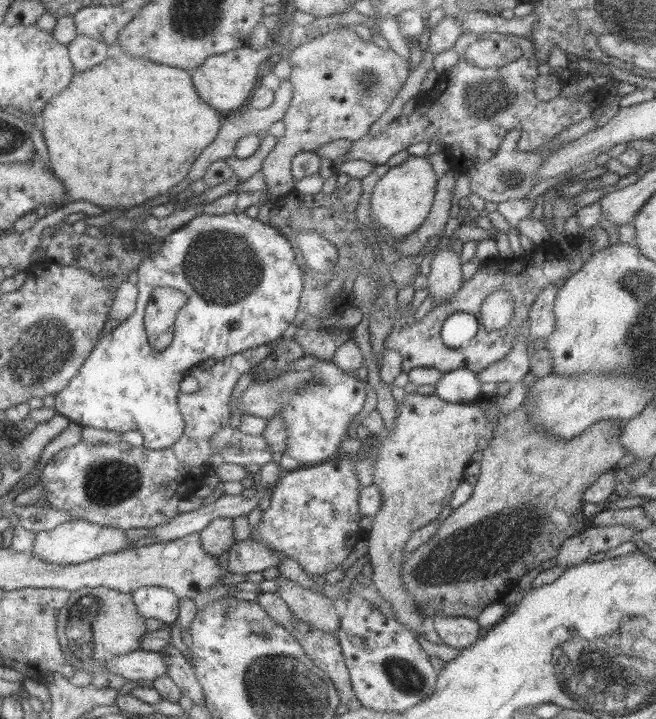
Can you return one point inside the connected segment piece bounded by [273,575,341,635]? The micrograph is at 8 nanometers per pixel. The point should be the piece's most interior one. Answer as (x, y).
(316, 609)

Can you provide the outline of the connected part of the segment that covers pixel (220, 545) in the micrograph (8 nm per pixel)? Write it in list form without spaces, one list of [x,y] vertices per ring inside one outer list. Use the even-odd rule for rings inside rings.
[[[230,517],[215,518],[201,530],[201,545],[207,554],[219,557],[235,543],[232,520]]]

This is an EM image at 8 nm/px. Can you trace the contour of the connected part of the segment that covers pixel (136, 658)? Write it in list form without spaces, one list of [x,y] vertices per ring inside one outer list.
[[[140,649],[108,659],[105,668],[112,674],[120,674],[130,681],[153,680],[157,676],[167,674],[164,657],[159,652]]]

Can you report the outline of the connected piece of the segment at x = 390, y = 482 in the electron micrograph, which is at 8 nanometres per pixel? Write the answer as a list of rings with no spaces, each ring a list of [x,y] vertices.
[[[417,392],[407,394],[404,401],[397,403],[396,424],[386,438],[378,438],[373,450],[366,458],[376,458],[373,473],[373,483],[380,487],[382,507],[376,513],[373,527],[368,531],[369,562],[372,564],[374,588],[390,602],[395,619],[413,633],[424,634],[425,617],[414,605],[413,596],[405,589],[401,581],[401,566],[408,560],[409,553],[405,551],[407,540],[415,530],[432,522],[440,512],[450,505],[454,491],[462,482],[462,474],[472,461],[474,452],[484,451],[495,435],[495,418],[488,412],[486,404],[475,402],[458,403],[446,402],[434,395],[424,395]]]

